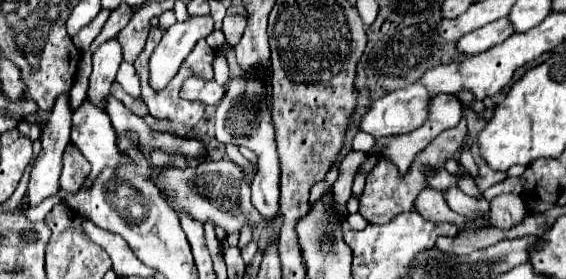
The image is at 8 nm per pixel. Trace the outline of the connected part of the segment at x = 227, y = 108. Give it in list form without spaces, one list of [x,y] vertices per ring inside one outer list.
[[[260,74],[252,76],[240,76],[230,80],[228,90],[224,98],[218,104],[216,110],[216,140],[222,144],[236,144],[236,146],[248,146],[258,154],[258,172],[252,180],[252,204],[260,210],[260,214],[268,220],[272,220],[280,206],[280,190],[278,190],[278,178],[280,178],[280,164],[276,154],[276,142],[274,142],[274,126],[270,120],[270,98],[266,96],[264,84],[260,80]]]

